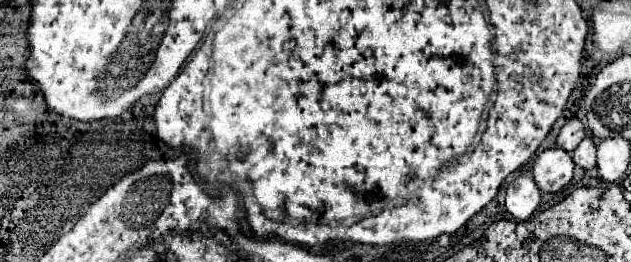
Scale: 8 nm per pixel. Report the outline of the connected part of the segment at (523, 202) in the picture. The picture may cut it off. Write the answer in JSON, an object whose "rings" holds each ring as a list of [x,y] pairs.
{"rings":[[[519,176],[507,186],[507,196],[505,196],[505,210],[515,218],[515,220],[529,220],[533,212],[541,204],[541,192],[535,186],[533,178]]]}

